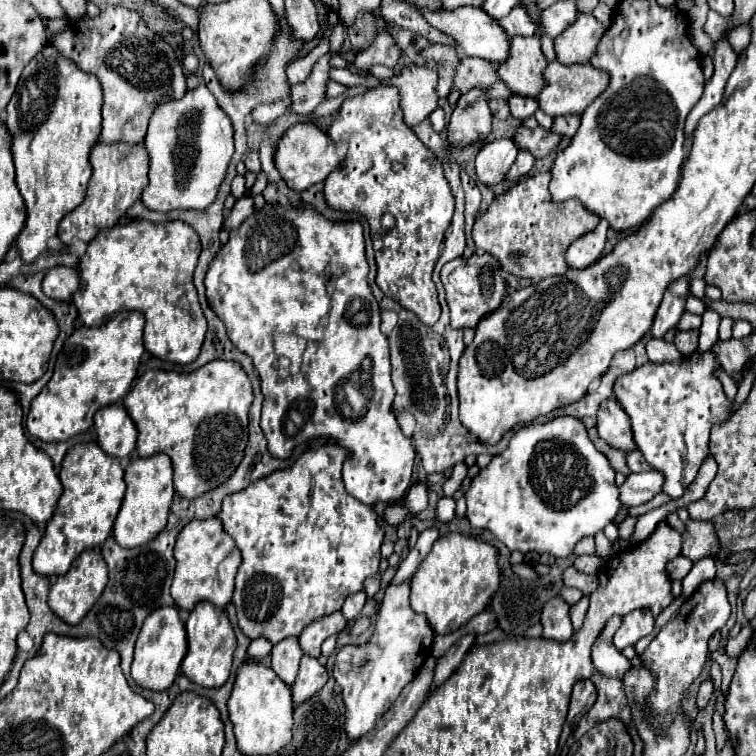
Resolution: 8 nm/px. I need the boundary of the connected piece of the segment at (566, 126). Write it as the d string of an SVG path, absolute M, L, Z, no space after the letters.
M565 114L565 116L555 116L551 130L557 134L563 134L567 138L573 138L579 126L579 114Z

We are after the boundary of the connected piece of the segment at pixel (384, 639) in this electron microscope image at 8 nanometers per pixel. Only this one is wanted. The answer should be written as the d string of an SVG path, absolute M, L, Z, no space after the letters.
M403 582L401 586L389 584L375 618L375 634L369 644L343 646L335 658L333 676L343 688L343 700L347 708L345 730L351 740L359 740L369 730L373 730L379 714L385 714L385 710L393 706L403 686L409 684L415 672L423 666L431 644L433 630L427 618L413 612L409 606L409 582Z

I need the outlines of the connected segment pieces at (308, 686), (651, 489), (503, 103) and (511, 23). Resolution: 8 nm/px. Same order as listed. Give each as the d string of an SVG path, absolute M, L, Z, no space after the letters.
M303 656L297 682L291 686L293 702L301 704L301 702L309 700L313 694L317 694L327 684L327 680L329 680L327 668L317 658Z
M657 470L647 472L631 472L623 486L619 486L619 500L623 506L639 506L647 500L651 500L657 492L661 492L661 474Z
M489 100L489 106L491 106L491 112L495 118L507 118L509 116L507 100Z
M515 6L505 18L499 20L499 24L507 36L517 36L517 34L533 36L535 34L535 24L523 6Z

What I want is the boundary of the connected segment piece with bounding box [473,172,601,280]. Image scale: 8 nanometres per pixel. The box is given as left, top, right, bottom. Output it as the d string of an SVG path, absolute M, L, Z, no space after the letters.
M549 172L527 176L512 188L495 198L487 212L475 218L473 240L479 252L493 254L501 268L509 274L543 280L569 270L565 252L583 234L591 232L599 224L599 216L589 212L579 200L553 202L549 198Z

